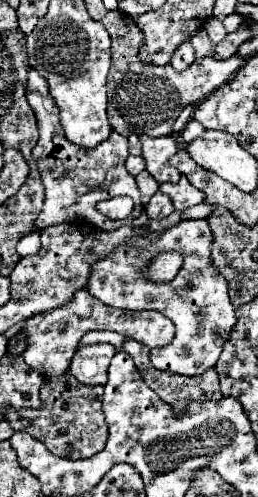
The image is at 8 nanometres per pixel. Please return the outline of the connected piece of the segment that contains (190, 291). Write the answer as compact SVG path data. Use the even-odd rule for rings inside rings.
M207 219L181 221L179 225L167 229L161 237L149 235L137 243L121 245L107 259L95 263L91 273L91 283L87 291L103 301L109 307L119 309L151 309L163 313L175 325L175 337L169 345L161 349L151 349L149 359L155 369L175 371L179 375L199 375L215 367L223 341L229 337L231 327L235 325L235 307L229 299L227 279L217 271L211 259L213 235L207 225ZM175 251L181 253L183 265L173 281L155 283L147 279L147 263L159 253Z

